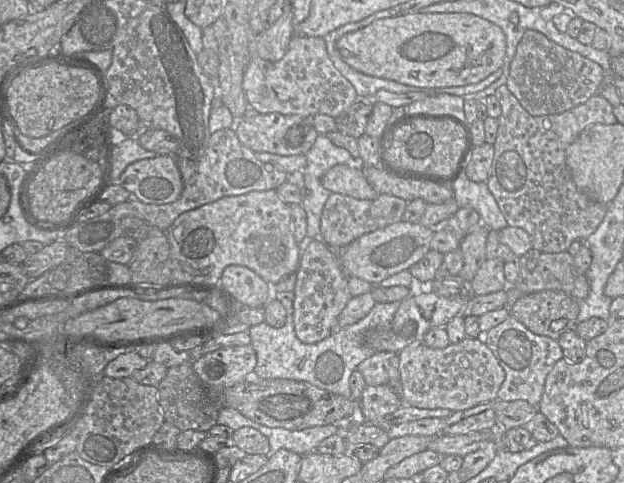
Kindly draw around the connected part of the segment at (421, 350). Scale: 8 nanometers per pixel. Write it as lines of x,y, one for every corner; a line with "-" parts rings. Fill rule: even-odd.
465,337
461,342
442,349
414,342
399,353
401,399
403,404
420,409
466,410
498,399
505,372
483,338

